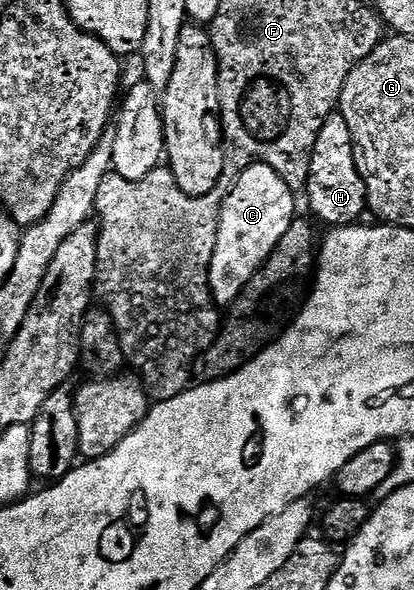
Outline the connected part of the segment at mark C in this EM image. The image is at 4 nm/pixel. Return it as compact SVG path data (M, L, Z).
M265 163L252 164L234 182L221 205L218 241L210 265L210 293L218 305L232 305L267 257L283 241L298 214L295 192Z

